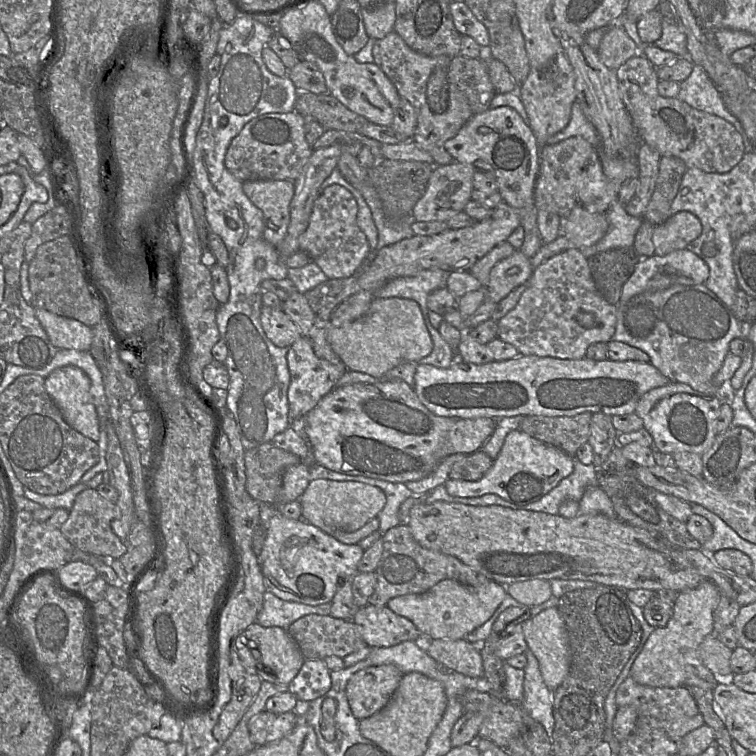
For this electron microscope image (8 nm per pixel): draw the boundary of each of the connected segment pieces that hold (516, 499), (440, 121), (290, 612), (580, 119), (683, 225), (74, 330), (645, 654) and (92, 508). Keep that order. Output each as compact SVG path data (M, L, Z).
M520 429L510 431L487 473L477 481L448 479L444 486L451 496L479 497L496 494L514 504L529 504L540 500L574 470L574 457L548 445Z
M394 31L382 39L376 39L373 45L374 63L386 74L395 86L400 97L407 99L415 109L417 125L413 136L423 150L428 152L435 166L450 164L453 157L446 151L444 145L447 140L454 137L460 128L471 118L472 110L466 96L457 87L450 70L451 58L449 56L427 56L411 49L405 41Z
M267 590L256 622L263 627L280 627L287 630L294 621L303 616L309 614L330 615L330 611L331 603L313 606L287 601Z
M574 102L571 108L571 117L561 131L551 136L547 144L555 144L570 137L580 136L587 140L597 151L600 158L601 138L592 123L586 118L579 104Z
M680 211L664 223L654 227L652 243L654 255L664 256L686 246L702 232L700 220L688 211Z
M35 309L35 316L54 347L89 352L93 339L91 327L44 309Z
M711 580L678 593L673 614L664 627L655 628L636 658L629 676L635 682L650 687L690 687L714 690L724 679L718 678L703 663L699 646L713 632L714 611L721 592Z
M88 488L76 497L69 517L60 527L60 531L78 550L97 557L119 559L127 552L127 548L112 530L111 523L115 518L120 518L120 509L116 503L103 498L96 489Z

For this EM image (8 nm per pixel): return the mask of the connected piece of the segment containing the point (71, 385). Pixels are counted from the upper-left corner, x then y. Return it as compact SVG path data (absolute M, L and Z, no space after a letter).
M64 366L45 378L44 387L65 422L85 437L98 442L99 418L90 394L88 376L77 367Z

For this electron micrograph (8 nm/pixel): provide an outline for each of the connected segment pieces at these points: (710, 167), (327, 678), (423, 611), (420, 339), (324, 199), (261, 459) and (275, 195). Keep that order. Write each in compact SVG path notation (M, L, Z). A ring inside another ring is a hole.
M639 52L616 70L620 96L642 141L661 156L680 158L687 168L698 168L708 173L730 171L745 154L741 134L719 116L697 110L677 97L661 96L656 70Z
M306 659L295 678L288 684L288 692L298 700L312 701L331 688L331 670L322 659Z
M444 579L424 593L394 597L388 601L387 607L409 619L428 640L460 640L484 624L506 595L506 587L493 580L480 586L467 586L453 579Z
M375 298L358 319L328 331L327 340L348 370L382 378L403 362L418 361L433 349L420 306L412 299Z
M339 184L326 187L314 202L308 226L299 238L299 251L306 252L329 279L355 275L371 251L357 224L357 213L354 196Z
M271 442L245 450L246 489L262 504L277 505L285 470L302 460Z
M245 181L242 188L252 203L263 212L264 239L276 247L285 238L290 223L290 203L295 190L294 181Z

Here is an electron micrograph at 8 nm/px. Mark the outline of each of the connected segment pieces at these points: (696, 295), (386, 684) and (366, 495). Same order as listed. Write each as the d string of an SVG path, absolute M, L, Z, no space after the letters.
M704 284L675 285L663 290L644 292L627 301L619 301L615 306L617 322L612 340L624 342L644 351L649 356L650 363L671 382L688 384L694 390L703 393L706 398L718 398L722 402L729 402L730 381L717 387L713 384L713 377L729 353L730 341L734 338L744 338L744 324Z
M392 664L370 666L354 673L345 690L353 715L362 720L383 709L403 675L404 673Z
M317 479L310 481L300 497L302 519L333 536L336 532L354 532L363 527L386 504L386 495L379 487L353 481Z

